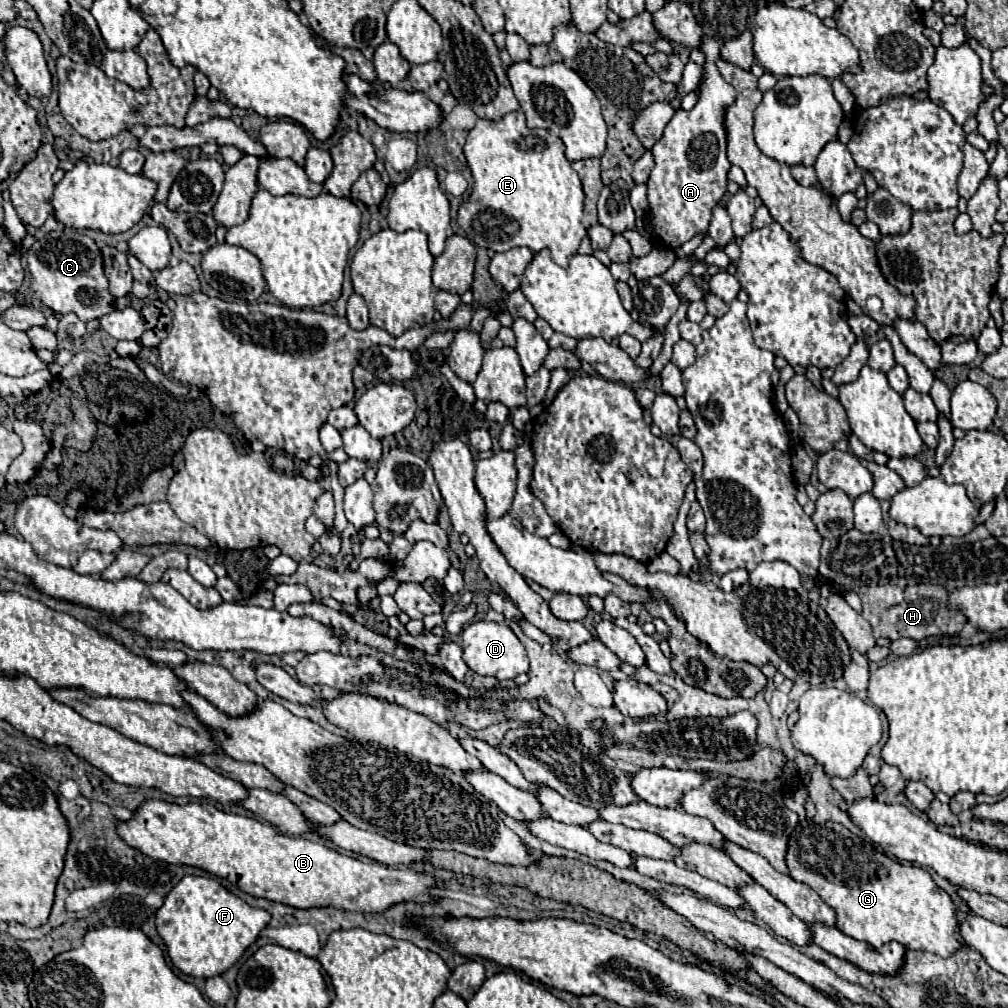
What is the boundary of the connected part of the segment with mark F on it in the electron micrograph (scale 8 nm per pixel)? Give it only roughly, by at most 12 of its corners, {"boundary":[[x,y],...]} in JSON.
{"boundary":[[188,875],[156,929],[182,973],[228,971],[268,911]]}

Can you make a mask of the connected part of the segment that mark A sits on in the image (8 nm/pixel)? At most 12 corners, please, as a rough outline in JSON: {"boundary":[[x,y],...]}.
{"boundary":[[716,69],[692,111],[652,147],[648,223],[676,249],[708,231],[726,193],[724,107],[736,89]]}

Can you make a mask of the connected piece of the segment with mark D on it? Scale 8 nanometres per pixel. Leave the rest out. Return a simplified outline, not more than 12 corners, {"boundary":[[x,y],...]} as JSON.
{"boundary":[[506,623],[462,629],[466,665],[504,681],[528,671],[526,647]]}

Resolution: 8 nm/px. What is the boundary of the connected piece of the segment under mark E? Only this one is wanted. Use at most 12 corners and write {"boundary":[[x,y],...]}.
{"boundary":[[522,111],[478,119],[458,225],[492,251],[586,235],[560,137]]}

